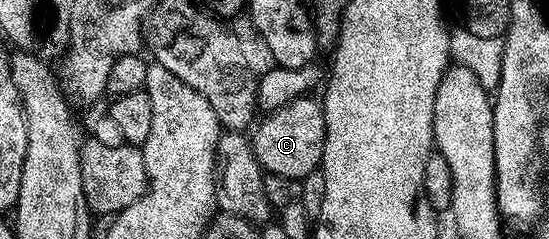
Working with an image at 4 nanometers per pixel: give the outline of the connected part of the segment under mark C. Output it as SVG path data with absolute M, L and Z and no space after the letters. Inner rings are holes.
M299 97L285 103L283 107L270 111L265 117L267 119L254 127L255 134L250 135L251 147L266 173L301 180L309 176L309 172L320 169L327 129L323 103L318 97L313 97Z

